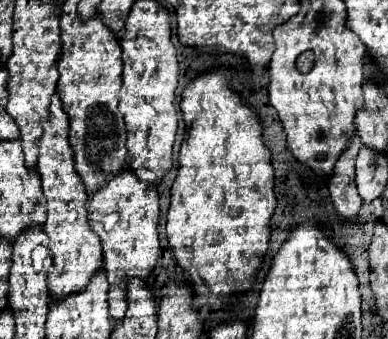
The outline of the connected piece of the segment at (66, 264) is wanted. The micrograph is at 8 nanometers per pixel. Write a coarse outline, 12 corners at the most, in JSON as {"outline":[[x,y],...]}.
{"outline":[[55,92],[39,142],[51,296],[81,292],[103,264]]}

